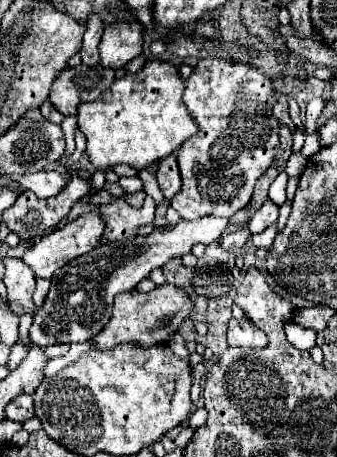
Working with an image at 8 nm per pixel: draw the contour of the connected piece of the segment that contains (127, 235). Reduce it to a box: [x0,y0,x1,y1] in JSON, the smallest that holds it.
[66,196,156,242]

